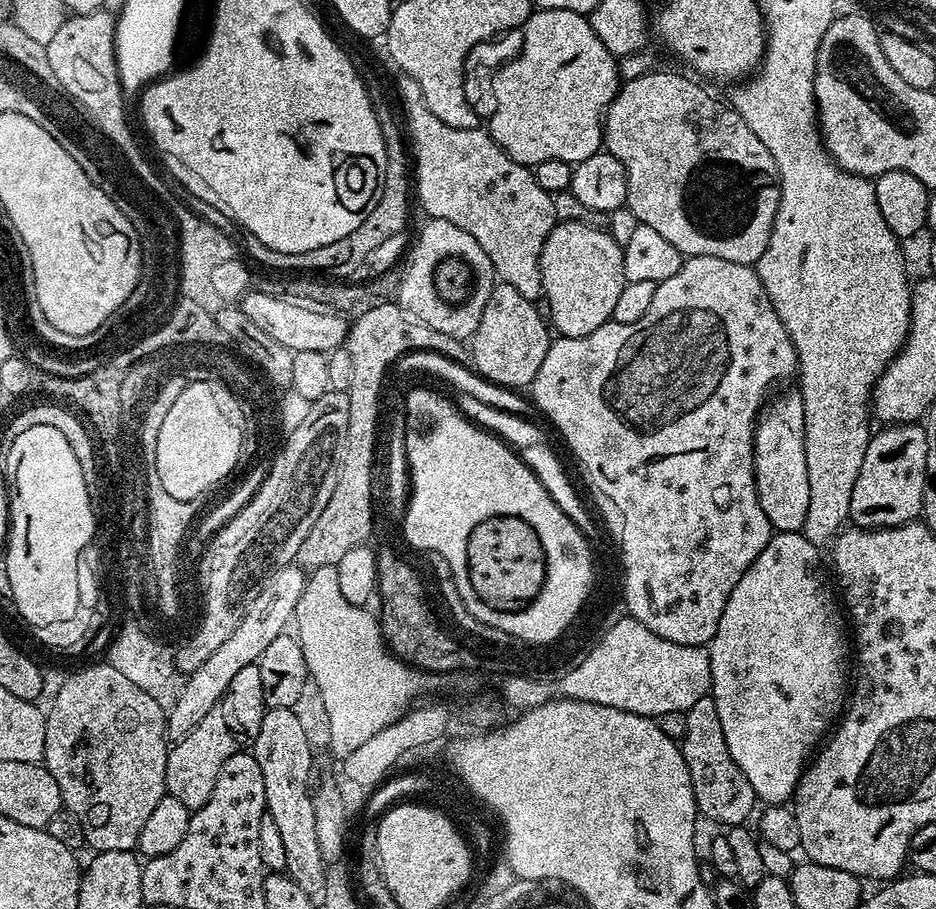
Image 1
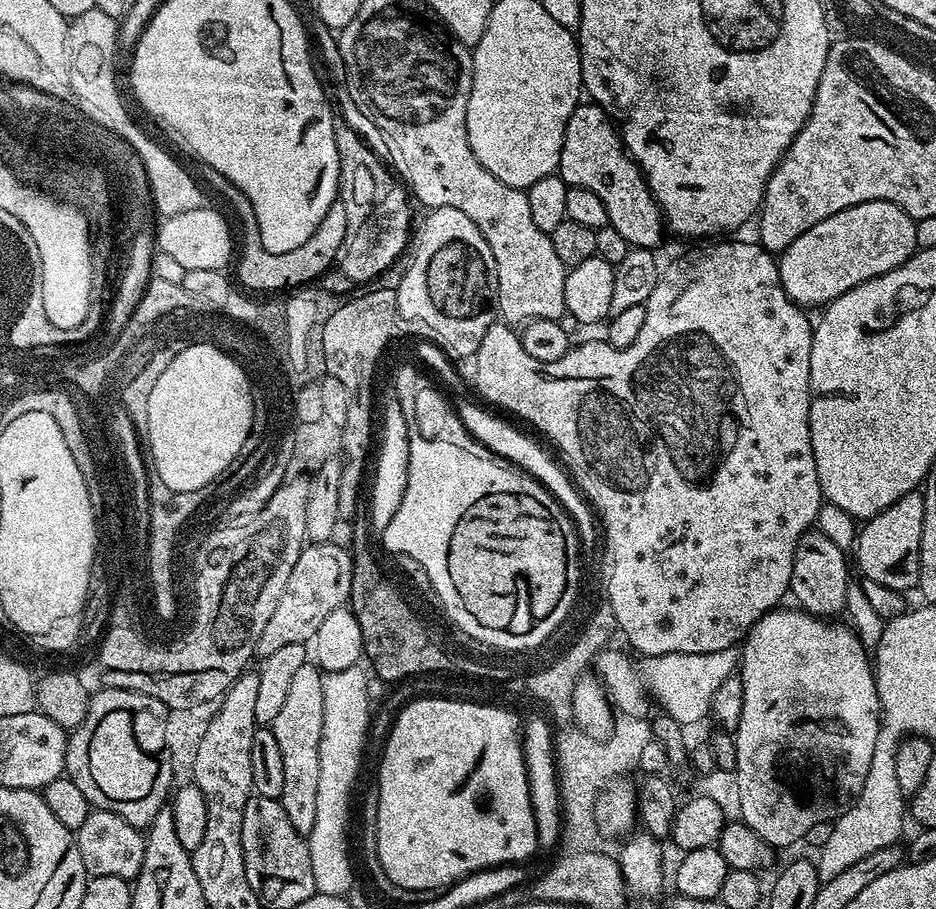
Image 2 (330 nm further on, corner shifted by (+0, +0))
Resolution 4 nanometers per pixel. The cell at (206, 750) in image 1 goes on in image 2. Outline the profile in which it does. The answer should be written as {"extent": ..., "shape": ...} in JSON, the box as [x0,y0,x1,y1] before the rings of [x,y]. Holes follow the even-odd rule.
{"extent":[255,542,352,658],"shape":[[[331,542],[327,544],[309,543],[298,554],[290,578],[286,578],[286,590],[270,614],[262,634],[256,643],[255,655],[263,658],[274,654],[274,650],[287,644],[307,645],[312,635],[322,626],[322,621],[330,615],[330,610],[343,608],[352,594],[352,557],[347,547]]]}

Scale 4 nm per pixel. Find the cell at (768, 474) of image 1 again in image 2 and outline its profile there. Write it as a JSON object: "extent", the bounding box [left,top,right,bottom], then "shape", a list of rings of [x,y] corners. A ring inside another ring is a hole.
{"extent":[790,530,850,618],"shape":[[[809,530],[805,532],[804,537],[798,542],[794,550],[794,570],[790,574],[790,596],[803,611],[809,612],[812,616],[821,618],[836,618],[843,608],[848,604],[848,590],[850,581],[848,581],[848,564],[844,561],[846,556],[845,549],[834,546],[826,534],[819,530]]]}

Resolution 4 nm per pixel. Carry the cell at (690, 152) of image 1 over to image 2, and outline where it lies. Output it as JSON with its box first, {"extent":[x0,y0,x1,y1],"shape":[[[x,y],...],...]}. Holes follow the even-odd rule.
{"extent":[558,104,666,249],"shape":[[[577,104],[562,142],[558,175],[569,188],[585,188],[602,198],[608,223],[633,248],[659,249],[660,239],[666,236],[664,215],[660,212],[652,191],[640,173],[640,167],[624,151],[624,142],[615,124],[597,104]]]}

